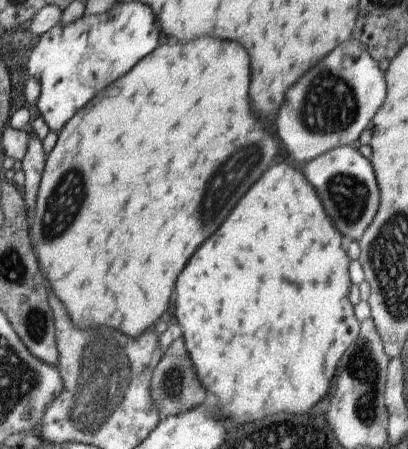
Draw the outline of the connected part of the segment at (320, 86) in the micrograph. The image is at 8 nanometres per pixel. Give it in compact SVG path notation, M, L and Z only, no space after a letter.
M358 40L342 42L314 68L300 76L284 96L284 104L276 116L276 134L282 140L285 158L296 166L298 162L310 162L332 149L357 143L360 134L366 130L368 122L384 102L386 88L386 78L379 67L379 61L370 58L368 50Z

